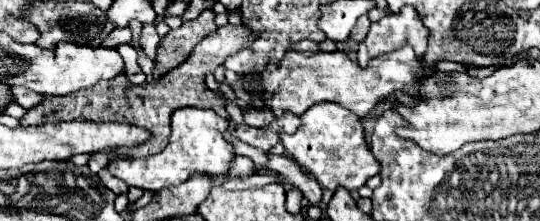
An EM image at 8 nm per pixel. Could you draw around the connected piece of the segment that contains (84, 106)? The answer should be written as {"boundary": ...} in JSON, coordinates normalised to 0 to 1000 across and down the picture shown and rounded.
{"boundary":[[[415,113],[396,149],[389,149],[381,176],[374,176],[374,195],[367,195],[367,213],[359,213],[359,231],[352,240],[352,267],[344,267],[344,285],[330,294],[322,321],[311,321],[307,339],[300,339],[300,357],[248,385],[241,376],[237,339],[226,330],[219,339],[219,357],[193,376],[189,394],[152,403],[122,439],[81,430],[81,448],[67,484],[48,502],[48,520],[37,538],[37,566],[74,566],[93,548],[133,548],[133,538],[215,538],[215,557],[256,566],[281,602],[281,620],[270,647],[256,656],[256,683],[248,683],[248,710],[274,710],[274,701],[296,692],[307,665],[315,620],[315,520],[322,493],[359,475],[374,493],[393,493],[404,520],[422,529],[415,457],[381,394],[378,348],[389,312],[400,312],[404,294],[411,294],[422,249],[433,249],[444,213],[459,204],[463,176],[467,176],[467,149],[452,113]]]}

